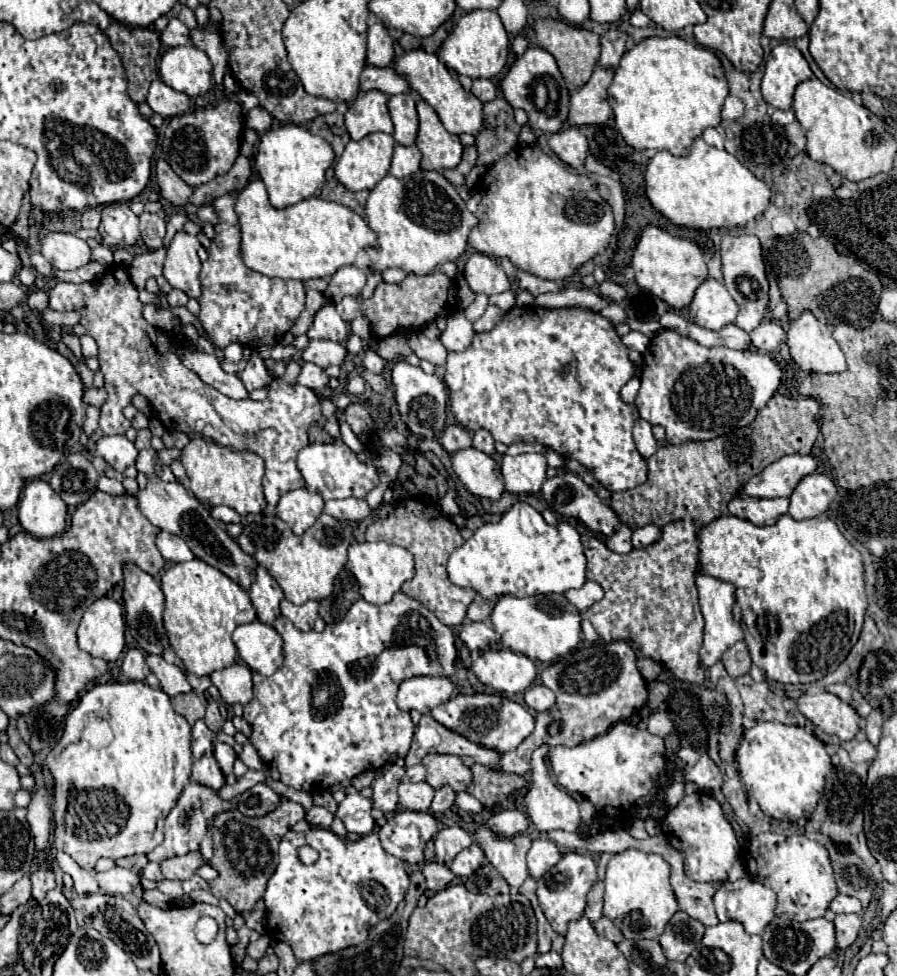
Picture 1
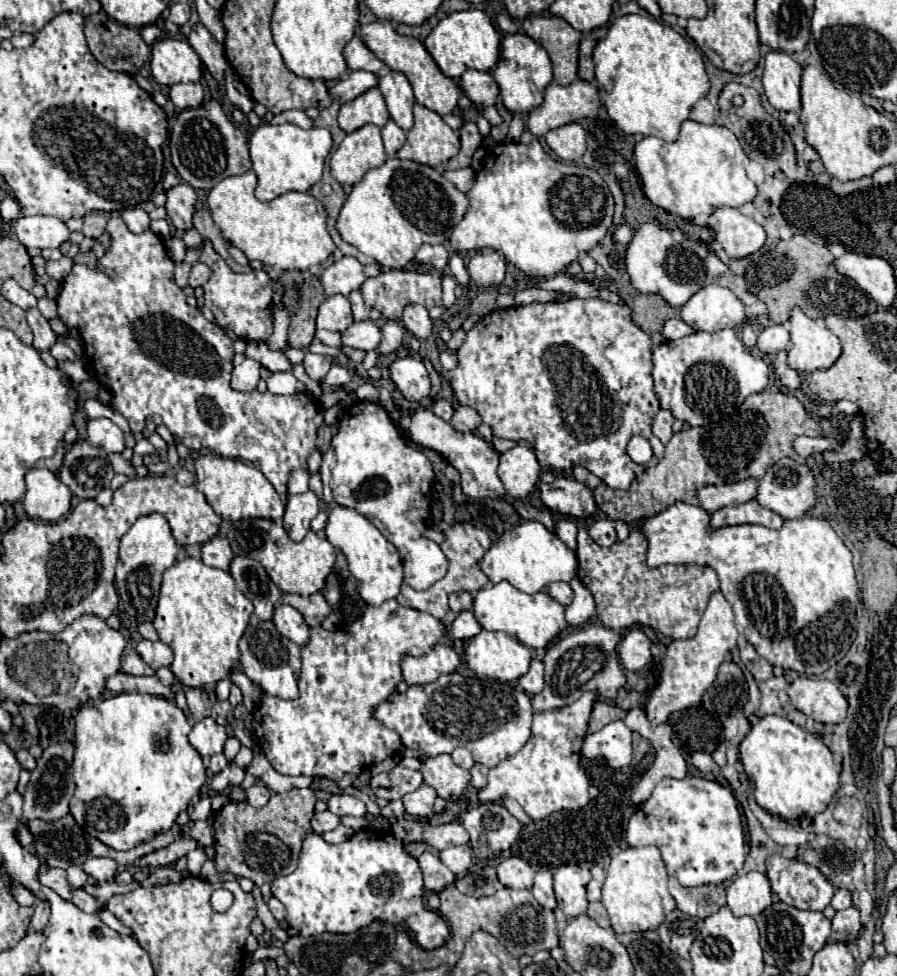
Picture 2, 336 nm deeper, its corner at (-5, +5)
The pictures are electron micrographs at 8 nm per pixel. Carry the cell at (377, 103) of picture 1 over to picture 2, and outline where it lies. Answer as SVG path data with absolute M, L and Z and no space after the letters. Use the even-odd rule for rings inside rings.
M378 87L344 103L338 113L338 123L340 123L342 131L346 131L346 133L352 133L368 123L384 127L388 123L388 119L390 119L390 113L386 109L386 101Z

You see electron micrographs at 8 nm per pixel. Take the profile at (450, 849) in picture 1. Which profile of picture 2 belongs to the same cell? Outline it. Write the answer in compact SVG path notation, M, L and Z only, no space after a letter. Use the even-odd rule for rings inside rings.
M458 821L438 825L438 827L430 827L428 823L422 823L422 825L424 825L424 841L438 851L444 851L454 845L466 845L470 841L468 831Z

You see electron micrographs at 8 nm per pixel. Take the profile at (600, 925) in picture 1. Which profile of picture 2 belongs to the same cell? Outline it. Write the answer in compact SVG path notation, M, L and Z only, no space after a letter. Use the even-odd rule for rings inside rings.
M590 903L586 913L588 913L600 927L610 927L610 919L608 919L608 913L606 913L606 909L604 909L602 903Z

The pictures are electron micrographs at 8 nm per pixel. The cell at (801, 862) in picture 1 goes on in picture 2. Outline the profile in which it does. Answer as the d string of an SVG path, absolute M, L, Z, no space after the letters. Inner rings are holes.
M772 855L766 859L766 875L772 883L772 891L780 897L782 903L792 905L796 909L810 909L810 911L824 911L834 897L832 883L814 867L800 859L788 859L784 855Z

